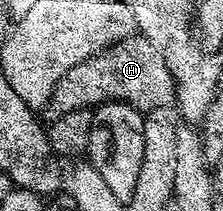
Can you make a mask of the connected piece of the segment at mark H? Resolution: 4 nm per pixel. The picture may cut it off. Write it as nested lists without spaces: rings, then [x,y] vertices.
[[[135,33],[124,41],[105,49],[98,56],[83,60],[66,71],[58,81],[54,94],[43,110],[45,122],[51,123],[60,116],[82,109],[92,109],[111,101],[134,106],[143,113],[161,108],[159,97],[162,93],[159,83],[167,82],[169,76],[165,57],[149,39]]]

